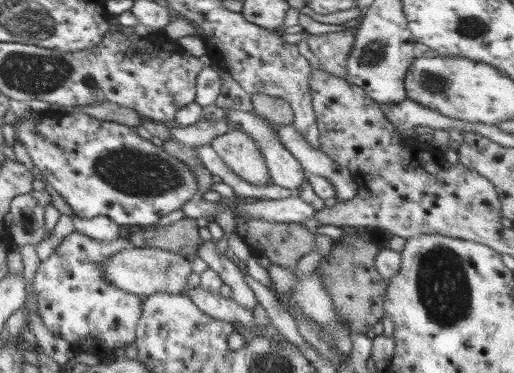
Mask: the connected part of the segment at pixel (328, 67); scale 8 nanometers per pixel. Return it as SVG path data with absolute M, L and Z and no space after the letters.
M348 29L318 35L309 35L306 39L310 52L318 58L320 67L328 75L346 79L347 62L352 48L354 48L354 30Z

